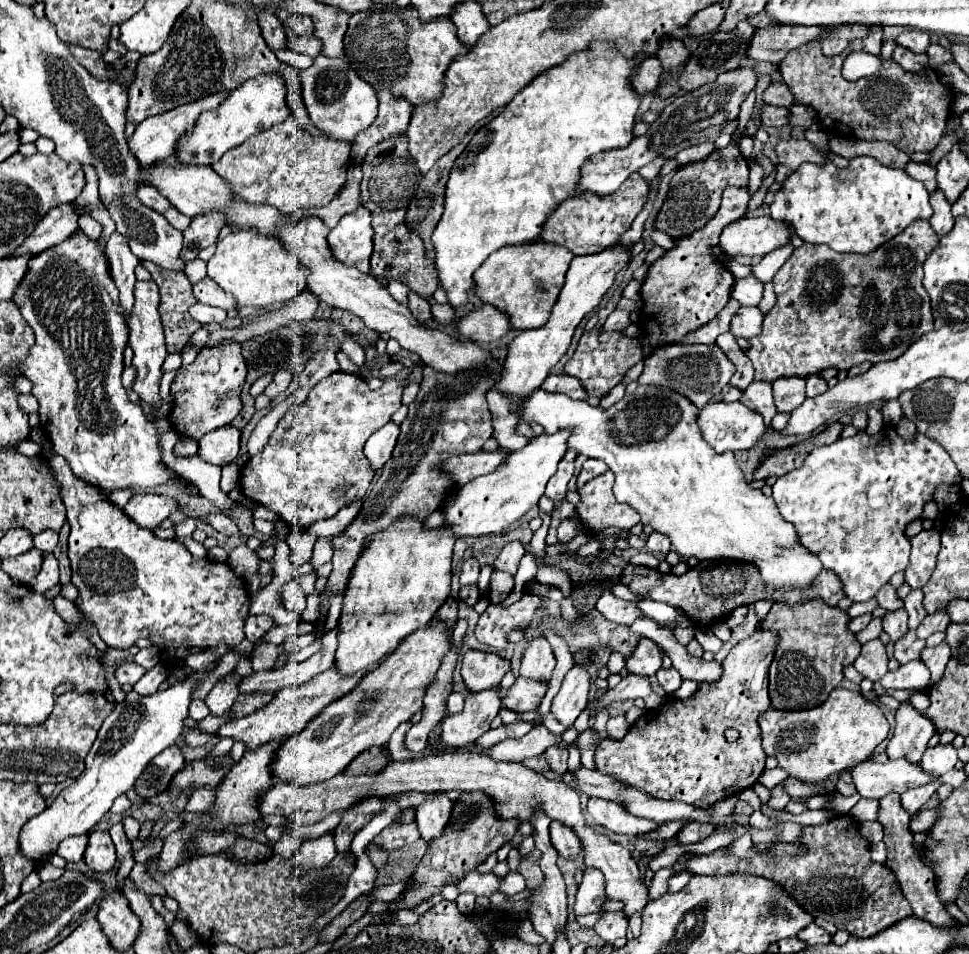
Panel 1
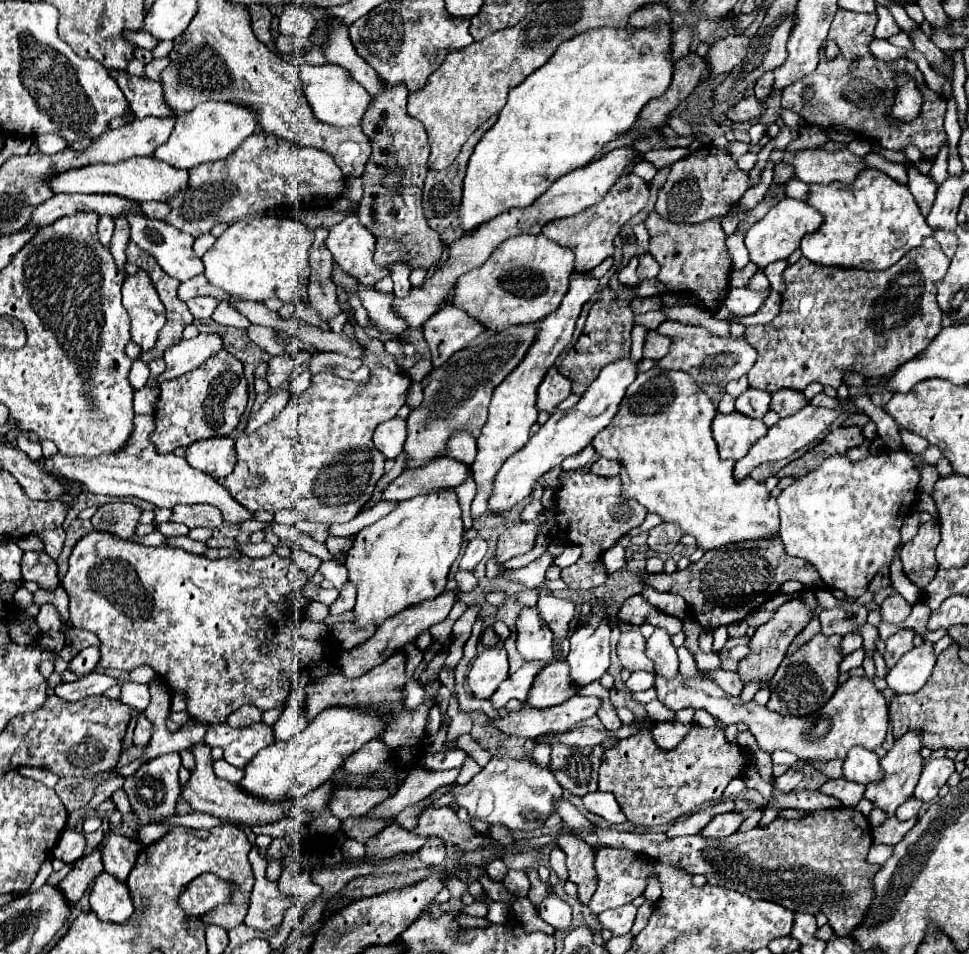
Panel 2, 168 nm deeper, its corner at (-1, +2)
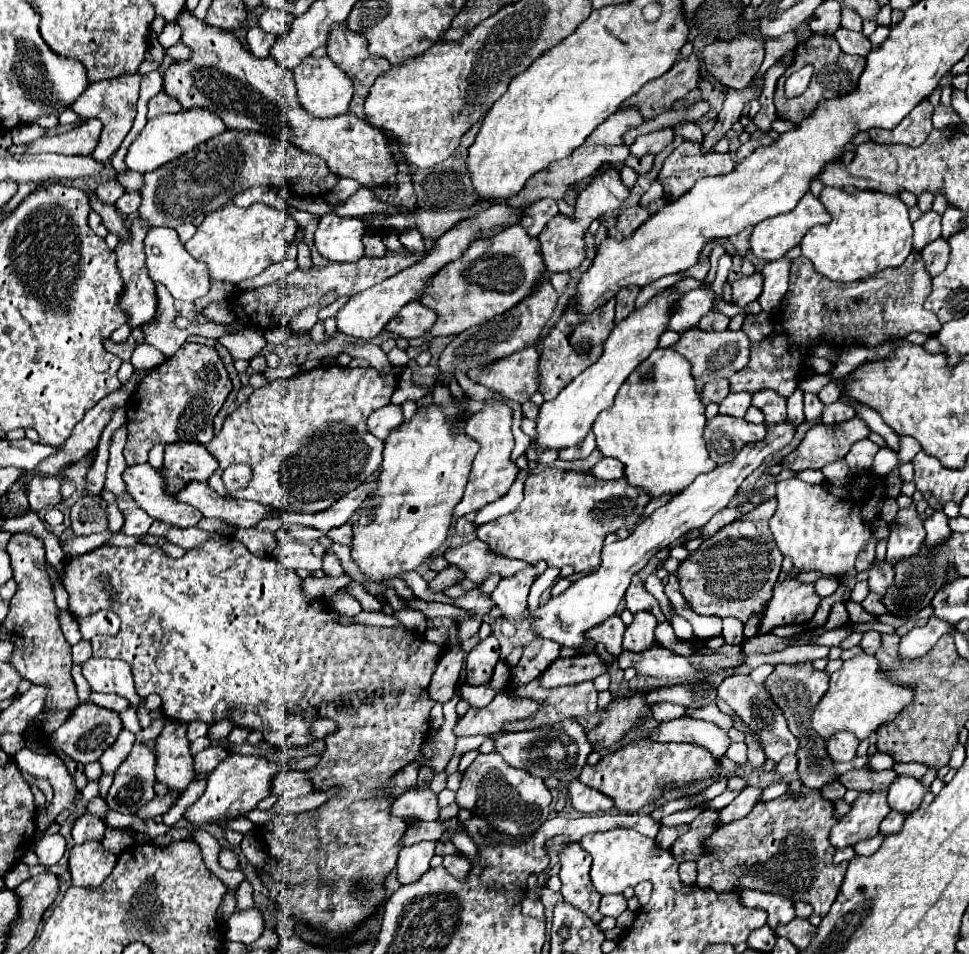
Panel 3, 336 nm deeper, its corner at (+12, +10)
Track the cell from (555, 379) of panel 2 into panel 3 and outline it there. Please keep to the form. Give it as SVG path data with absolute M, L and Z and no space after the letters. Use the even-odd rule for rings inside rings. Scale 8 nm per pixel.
M534 346L514 352L506 358L494 360L488 366L468 370L468 378L500 392L502 396L526 402L534 392L538 392L538 352Z

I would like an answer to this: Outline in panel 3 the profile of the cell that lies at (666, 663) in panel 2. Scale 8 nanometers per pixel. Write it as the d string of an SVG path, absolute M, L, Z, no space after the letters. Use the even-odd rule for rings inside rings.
M650 612L634 614L634 622L626 628L624 648L630 652L642 652L654 644L654 628L656 618Z

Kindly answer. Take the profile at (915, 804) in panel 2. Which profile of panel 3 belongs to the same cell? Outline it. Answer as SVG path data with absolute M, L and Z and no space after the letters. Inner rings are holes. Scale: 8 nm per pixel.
M890 812L882 824L880 824L880 834L882 836L890 836L890 834L898 834L902 830L902 822L904 822L904 816L898 814L898 812Z

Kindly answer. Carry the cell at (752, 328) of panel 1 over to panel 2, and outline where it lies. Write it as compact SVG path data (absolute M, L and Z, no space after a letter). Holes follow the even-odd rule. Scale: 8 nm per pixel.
M731 288L727 298L723 300L723 304L737 318L745 318L745 316L751 316L751 314L755 314L759 310L759 306L765 302L767 294L769 294L769 290L765 290L765 292L751 292L747 288Z

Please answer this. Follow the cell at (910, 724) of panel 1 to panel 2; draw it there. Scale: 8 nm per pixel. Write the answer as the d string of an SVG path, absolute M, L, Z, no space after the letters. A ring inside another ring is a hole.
M909 730L907 734L903 734L903 738L897 738L893 748L885 754L885 758L881 758L881 768L885 770L883 782L869 784L867 790L865 790L865 798L871 800L881 810L885 810L889 816L893 816L897 806L903 804L913 794L913 788L915 788L915 784L919 780L919 774L923 770L921 748L923 748L923 742L921 742L919 730Z

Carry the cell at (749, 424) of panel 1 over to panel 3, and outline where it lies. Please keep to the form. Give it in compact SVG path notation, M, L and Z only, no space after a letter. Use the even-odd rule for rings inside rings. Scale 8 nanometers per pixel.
M718 414L706 424L704 440L710 458L720 466L730 462L742 446L760 442L766 436L766 424L750 424L744 418L730 418Z

